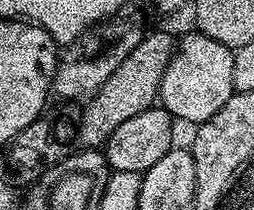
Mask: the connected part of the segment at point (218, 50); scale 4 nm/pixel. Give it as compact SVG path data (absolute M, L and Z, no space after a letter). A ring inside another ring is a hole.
M199 31L192 32L180 38L179 48L166 67L161 81L159 105L178 122L200 123L211 119L211 115L215 115L215 111L219 111L219 107L223 107L223 103L234 95L231 83L233 50Z

